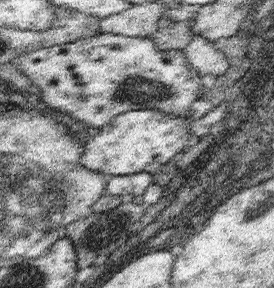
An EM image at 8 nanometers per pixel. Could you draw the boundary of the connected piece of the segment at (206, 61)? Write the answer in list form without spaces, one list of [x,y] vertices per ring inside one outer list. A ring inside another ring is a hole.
[[[194,34],[194,40],[188,44],[188,48],[183,48],[188,56],[188,60],[197,66],[202,76],[208,74],[226,74],[232,65],[229,55],[218,45],[201,34]]]

